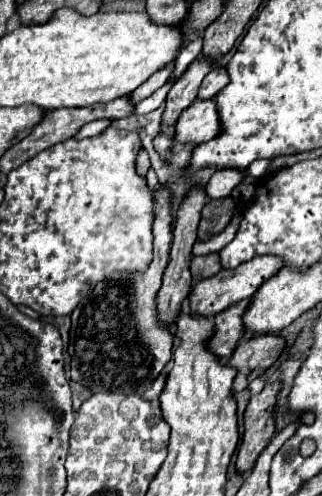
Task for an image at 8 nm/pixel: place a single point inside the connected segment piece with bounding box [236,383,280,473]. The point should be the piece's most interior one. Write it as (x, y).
(258, 424)

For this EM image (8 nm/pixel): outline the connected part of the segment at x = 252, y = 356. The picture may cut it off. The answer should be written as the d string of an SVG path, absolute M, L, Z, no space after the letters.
M258 335L252 339L242 339L234 349L232 357L226 361L226 365L238 371L232 385L232 393L242 391L270 365L274 365L282 347L284 339L278 335Z

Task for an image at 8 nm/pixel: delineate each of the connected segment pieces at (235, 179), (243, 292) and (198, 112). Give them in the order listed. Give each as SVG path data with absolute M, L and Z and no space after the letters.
M218 169L214 171L214 175L206 185L206 195L210 199L228 197L242 181L244 181L244 173L240 169Z
M262 255L262 257L256 257L248 263L242 263L240 267L232 269L232 271L226 271L222 269L220 273L208 277L208 279L202 279L198 281L194 287L192 287L192 293L188 297L188 303L190 303L190 313L194 315L202 315L202 317L212 317L236 303L240 303L242 299L248 299L252 293L256 293L256 289L268 281L268 277L276 275L280 271L280 259L276 259L274 255Z
M196 99L192 107L186 107L176 121L176 141L180 143L204 143L220 133L220 121L216 105L212 101Z

